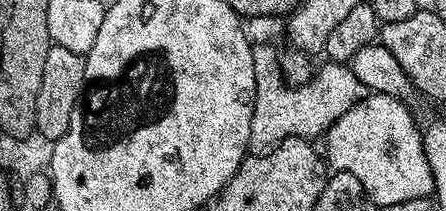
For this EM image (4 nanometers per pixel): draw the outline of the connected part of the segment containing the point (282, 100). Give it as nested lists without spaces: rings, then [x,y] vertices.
[[[256,42],[251,52],[253,53],[253,77],[257,81],[253,121],[249,121],[249,141],[247,142],[247,150],[252,155],[262,155],[263,152],[270,151],[276,143],[294,135],[299,139],[311,139],[313,135],[311,127],[320,127],[320,129],[331,127],[341,116],[349,113],[353,105],[357,105],[365,97],[365,88],[361,85],[361,81],[357,81],[357,77],[353,77],[348,64],[324,62],[324,67],[320,66],[307,84],[290,87],[283,79],[282,69],[279,67],[280,52],[278,50],[274,51],[267,43]]]

